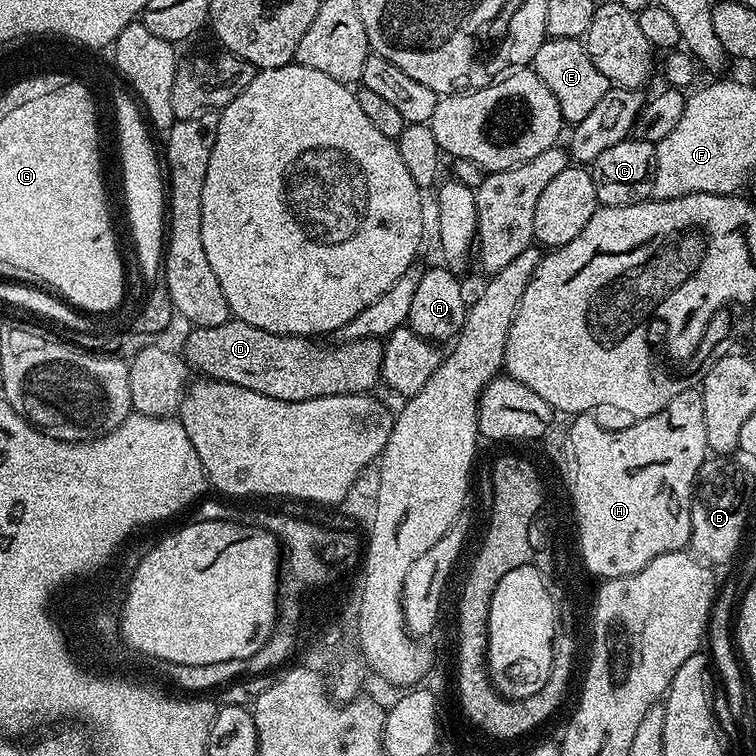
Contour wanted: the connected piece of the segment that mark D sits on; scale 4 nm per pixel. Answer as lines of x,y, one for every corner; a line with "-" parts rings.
235,318
222,322
222,326
193,327
191,331
184,340
182,356
195,371
196,368
200,371
197,373
201,377
230,382
234,386
242,386
246,390
254,390
270,398
302,402
310,398
345,396
355,392
368,394
373,391
372,387
376,383
379,385
382,380
380,367
384,361
384,345
379,340
355,340
345,344
337,343
336,348
327,348
324,344
316,344
320,342
307,336
270,334
266,330
258,330
258,326
250,326

